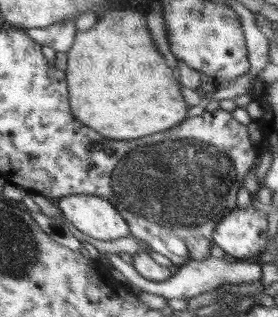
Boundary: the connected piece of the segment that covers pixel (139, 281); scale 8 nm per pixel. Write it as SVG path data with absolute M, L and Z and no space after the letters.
M108 254L103 255L109 259L112 267L116 271L120 271L126 278L125 283L136 287L142 292L149 292L150 294L160 295L166 299L189 299L205 292L216 290L220 286L225 284L232 284L240 286L243 283L251 284L260 281L262 278L262 263L256 259L244 259L244 261L234 261L229 258L216 259L214 257L208 257L203 261L189 261L185 265L179 267L178 272L165 281L149 281L142 277L137 272L136 268L131 264L125 263L120 256Z

